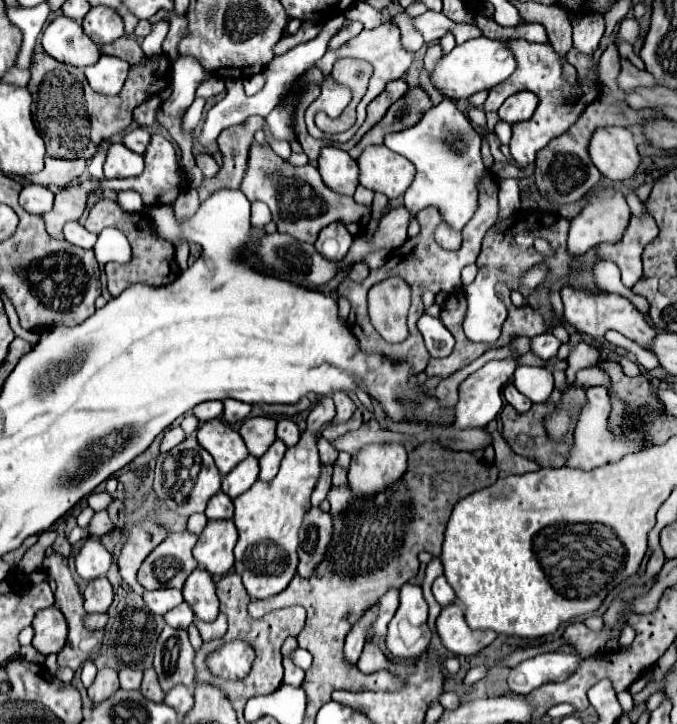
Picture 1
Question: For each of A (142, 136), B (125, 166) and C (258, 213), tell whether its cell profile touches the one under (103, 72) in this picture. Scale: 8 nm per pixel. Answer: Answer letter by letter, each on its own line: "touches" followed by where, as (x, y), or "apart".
A: apart
B: apart
C: apart

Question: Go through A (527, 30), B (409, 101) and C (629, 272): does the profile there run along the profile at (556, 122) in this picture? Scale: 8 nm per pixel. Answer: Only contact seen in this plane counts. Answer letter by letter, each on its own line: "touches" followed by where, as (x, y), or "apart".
A: touches (528, 40)
B: apart
C: apart

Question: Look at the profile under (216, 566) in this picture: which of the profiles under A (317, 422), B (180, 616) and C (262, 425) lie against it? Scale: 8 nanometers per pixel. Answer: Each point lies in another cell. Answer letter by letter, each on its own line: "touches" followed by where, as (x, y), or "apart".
A: touches (236, 541)
B: apart
C: apart

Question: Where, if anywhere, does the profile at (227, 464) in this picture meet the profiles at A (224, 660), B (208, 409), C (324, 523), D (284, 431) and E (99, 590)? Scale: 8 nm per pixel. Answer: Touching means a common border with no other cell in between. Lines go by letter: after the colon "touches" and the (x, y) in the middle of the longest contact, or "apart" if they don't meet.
A: apart
B: touches (211, 419)
C: apart
D: apart
E: apart

